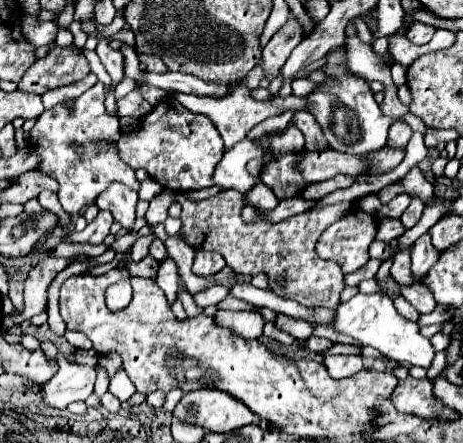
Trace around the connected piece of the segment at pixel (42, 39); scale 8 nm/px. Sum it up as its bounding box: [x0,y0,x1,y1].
[21,16,59,46]

